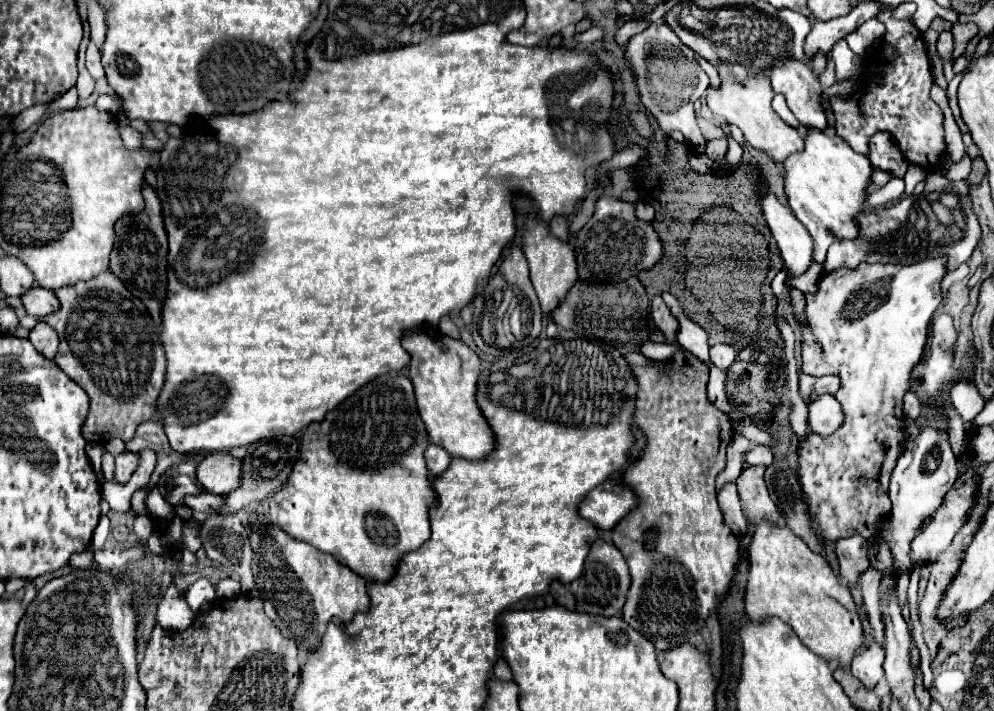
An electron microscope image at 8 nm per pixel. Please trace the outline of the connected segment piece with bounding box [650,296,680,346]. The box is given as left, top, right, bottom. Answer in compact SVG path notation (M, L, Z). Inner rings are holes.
M656 296L652 300L652 306L650 306L650 320L654 322L654 326L664 334L664 342L668 344L676 344L676 336L680 332L680 326L678 326L678 320L672 316L670 308L664 304L664 300L660 296Z

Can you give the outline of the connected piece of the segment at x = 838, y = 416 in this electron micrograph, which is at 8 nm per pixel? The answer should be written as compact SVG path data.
M822 394L808 404L808 426L818 434L832 434L844 422L842 408L832 394Z

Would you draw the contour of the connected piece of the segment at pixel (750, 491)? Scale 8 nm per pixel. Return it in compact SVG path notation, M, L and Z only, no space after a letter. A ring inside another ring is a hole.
M748 466L738 476L736 484L738 484L738 494L750 526L756 526L758 520L764 520L764 518L770 522L778 522L782 518L768 494L762 466Z

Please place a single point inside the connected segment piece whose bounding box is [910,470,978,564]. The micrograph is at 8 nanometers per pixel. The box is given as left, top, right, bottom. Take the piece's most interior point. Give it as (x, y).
(935, 537)

